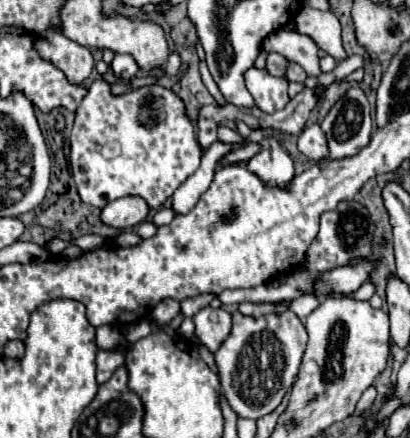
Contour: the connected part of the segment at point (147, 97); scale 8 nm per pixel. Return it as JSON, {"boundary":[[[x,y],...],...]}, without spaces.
{"boundary":[[[95,80],[75,112],[69,140],[77,192],[85,204],[95,208],[123,196],[141,196],[151,210],[157,210],[201,162],[185,102],[159,84],[115,96],[107,80]]]}

